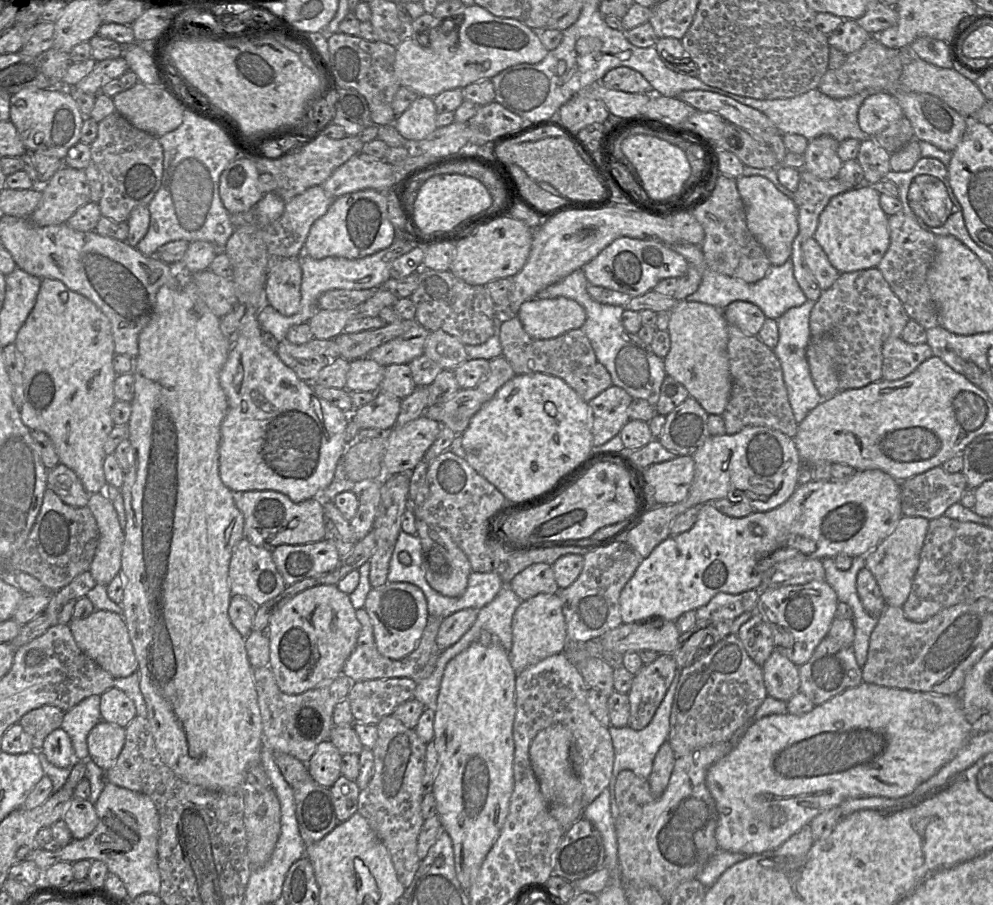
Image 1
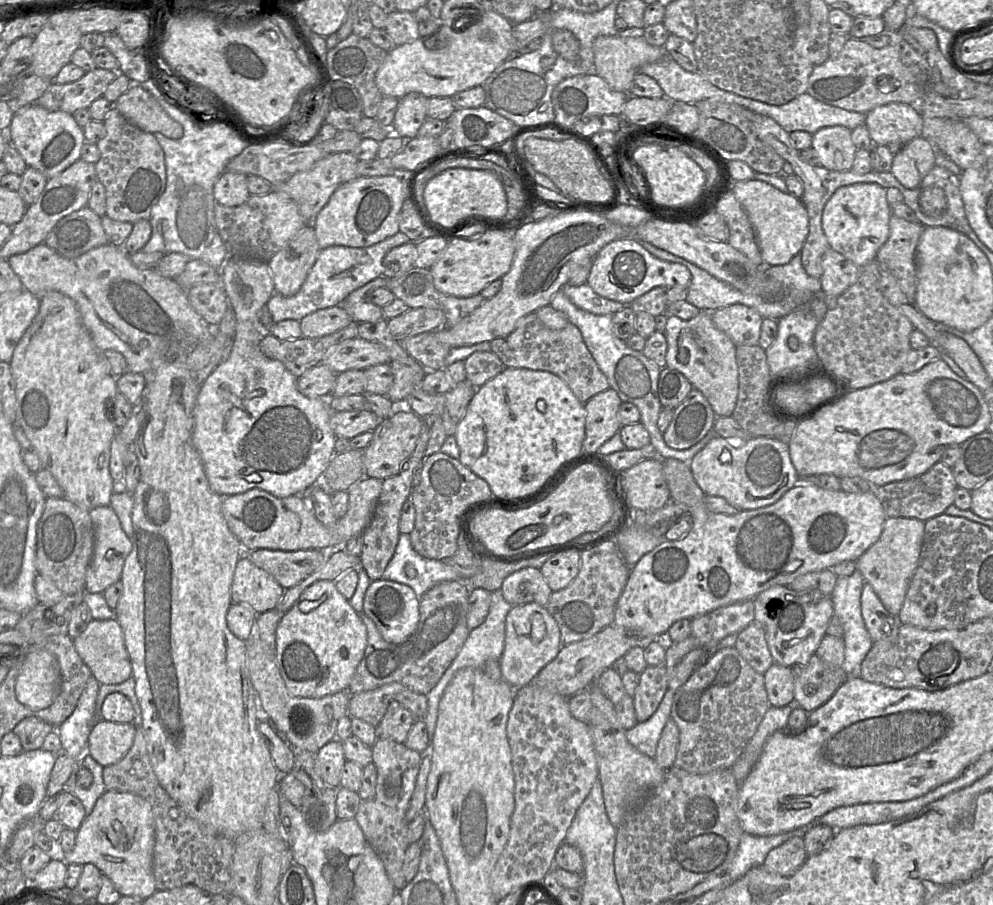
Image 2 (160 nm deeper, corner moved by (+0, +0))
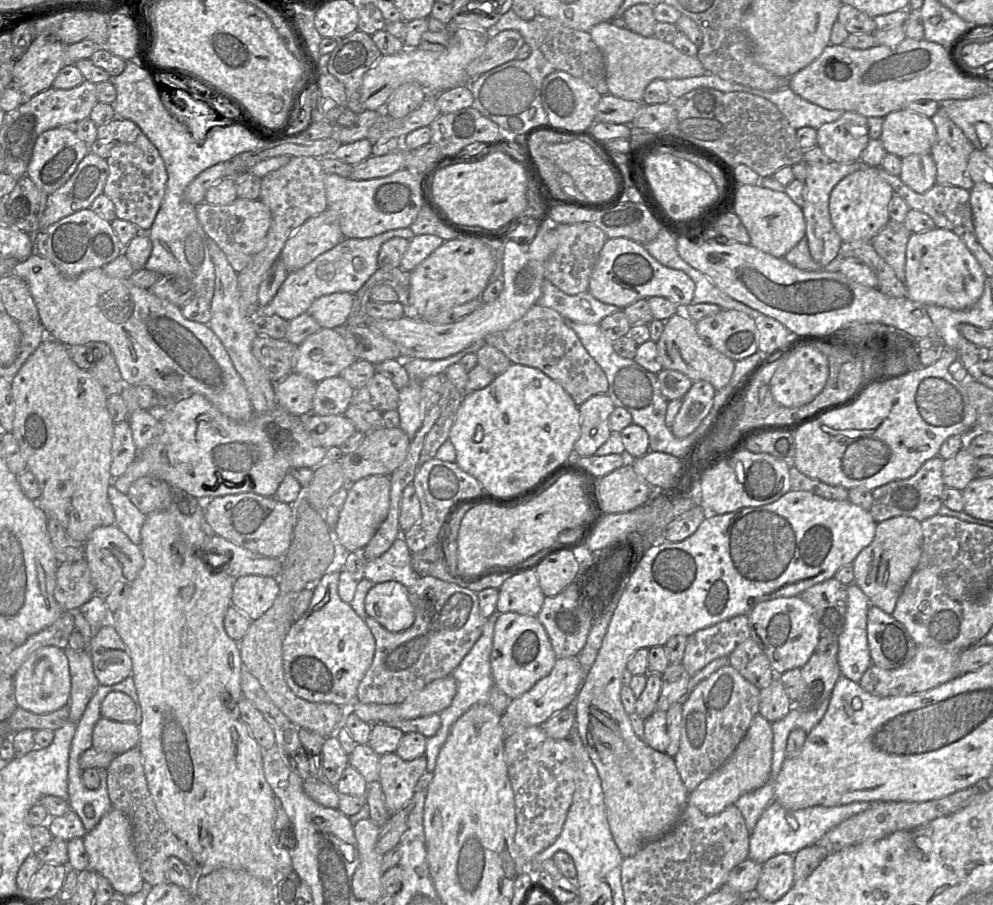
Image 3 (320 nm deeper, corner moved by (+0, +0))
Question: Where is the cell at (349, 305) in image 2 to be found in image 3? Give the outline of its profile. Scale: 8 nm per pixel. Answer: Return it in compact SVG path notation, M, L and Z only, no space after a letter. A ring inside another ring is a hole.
M333 293L316 299L309 307L310 314L321 328L335 329L346 324L354 301L354 294Z

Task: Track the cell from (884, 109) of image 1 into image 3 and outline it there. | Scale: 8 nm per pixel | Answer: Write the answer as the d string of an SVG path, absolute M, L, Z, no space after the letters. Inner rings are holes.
M900 109L883 118L879 139L886 153L899 158L911 154L930 154L936 141L936 128L931 118Z

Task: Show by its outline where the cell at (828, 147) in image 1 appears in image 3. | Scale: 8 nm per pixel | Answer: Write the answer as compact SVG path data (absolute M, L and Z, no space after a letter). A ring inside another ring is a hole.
M843 112L836 121L817 129L817 146L833 162L859 161L869 140L867 118L855 112Z

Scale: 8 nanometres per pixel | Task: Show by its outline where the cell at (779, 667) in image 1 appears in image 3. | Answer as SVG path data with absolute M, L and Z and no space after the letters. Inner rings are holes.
M775 676L770 684L760 689L759 714L770 723L784 718L794 708L779 676Z

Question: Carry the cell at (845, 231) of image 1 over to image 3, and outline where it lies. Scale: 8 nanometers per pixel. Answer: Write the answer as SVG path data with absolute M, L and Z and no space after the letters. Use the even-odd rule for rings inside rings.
M867 166L849 174L833 188L829 198L831 222L844 245L855 241L869 241L890 220L889 203L894 195L892 187L880 177L877 167Z

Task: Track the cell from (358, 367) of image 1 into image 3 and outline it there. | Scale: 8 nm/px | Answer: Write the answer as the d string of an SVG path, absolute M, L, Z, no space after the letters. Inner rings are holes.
M341 376L322 380L316 386L311 414L344 415L351 404L354 391Z

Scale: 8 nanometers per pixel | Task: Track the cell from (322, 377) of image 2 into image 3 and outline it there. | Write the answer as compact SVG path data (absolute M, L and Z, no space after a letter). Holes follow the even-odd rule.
M291 372L281 381L274 383L278 407L299 417L311 414L316 386L317 383L313 380Z

